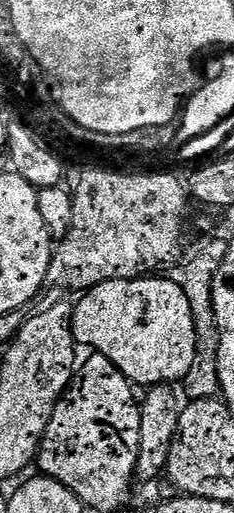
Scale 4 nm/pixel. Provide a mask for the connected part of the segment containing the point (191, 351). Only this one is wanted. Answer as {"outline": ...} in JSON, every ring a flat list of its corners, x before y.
{"outline":[[144,276,135,279,111,279,109,282,103,282,98,286,91,287,80,295,81,299,76,299,73,308,73,338,77,341,78,347,85,348,90,346,90,351,107,356,107,360,111,360,114,364,124,372,126,378,138,387,150,388,158,386,161,383,177,384,185,380,192,372,193,367,198,361,198,346,196,336,196,324,192,316,191,304,188,303,187,296,184,295,183,288,179,284,175,284,167,276,161,278,151,278,155,276]]}

